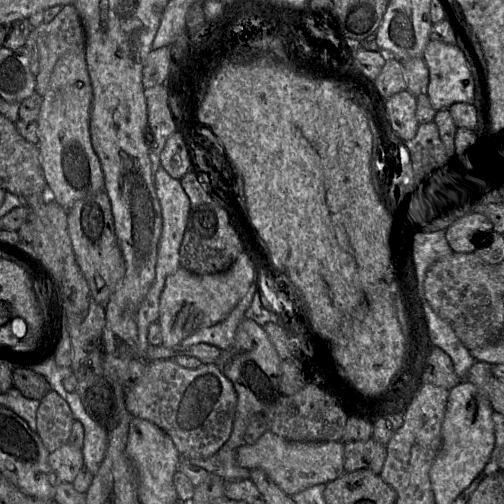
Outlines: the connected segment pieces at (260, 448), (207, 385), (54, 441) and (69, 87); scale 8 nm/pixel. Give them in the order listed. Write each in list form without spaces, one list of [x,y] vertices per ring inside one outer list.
[[[266,431],[254,444],[244,444],[235,451],[236,464],[248,469],[261,469],[289,497],[319,484],[327,484],[344,473],[344,443],[291,442]]]
[[[156,359],[146,364],[141,378],[132,387],[126,388],[125,406],[133,417],[147,420],[162,429],[173,441],[182,459],[206,459],[216,454],[221,447],[228,441],[233,429],[237,395],[232,382],[219,370],[216,364],[202,364],[201,366],[190,369],[177,364],[173,359]]]
[[[51,390],[40,400],[37,419],[39,419],[39,425],[41,425],[40,435],[50,453],[56,451],[69,442],[75,419],[67,401],[54,390]]]
[[[85,49],[66,53],[55,64],[36,120],[37,147],[46,185],[53,200],[65,209],[79,199],[104,190],[101,163],[90,136],[92,98]]]

